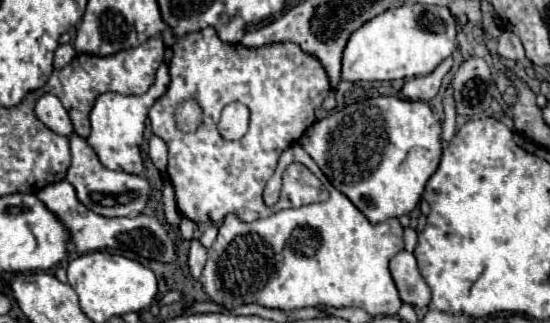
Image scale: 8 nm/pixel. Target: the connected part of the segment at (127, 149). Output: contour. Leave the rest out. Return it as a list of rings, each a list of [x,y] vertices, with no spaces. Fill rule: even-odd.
[[[162,64],[156,72],[156,82],[152,84],[152,88],[146,94],[142,94],[142,96],[122,96],[122,94],[106,92],[106,94],[98,96],[98,100],[94,102],[92,112],[90,112],[92,132],[86,138],[86,142],[96,152],[98,160],[106,168],[122,170],[122,172],[130,172],[130,174],[142,174],[144,164],[142,164],[140,144],[144,140],[142,134],[144,134],[144,126],[146,126],[148,108],[152,106],[152,102],[156,102],[156,98],[160,98],[166,92],[168,84],[170,84],[168,64]]]

